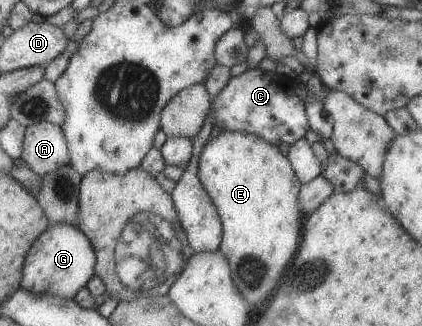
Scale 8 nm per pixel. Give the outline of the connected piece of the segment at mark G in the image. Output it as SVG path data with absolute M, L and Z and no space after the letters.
M49 223L49 227L33 241L22 271L21 288L31 293L59 295L74 299L79 289L87 286L95 274L96 254L89 239L72 224Z

